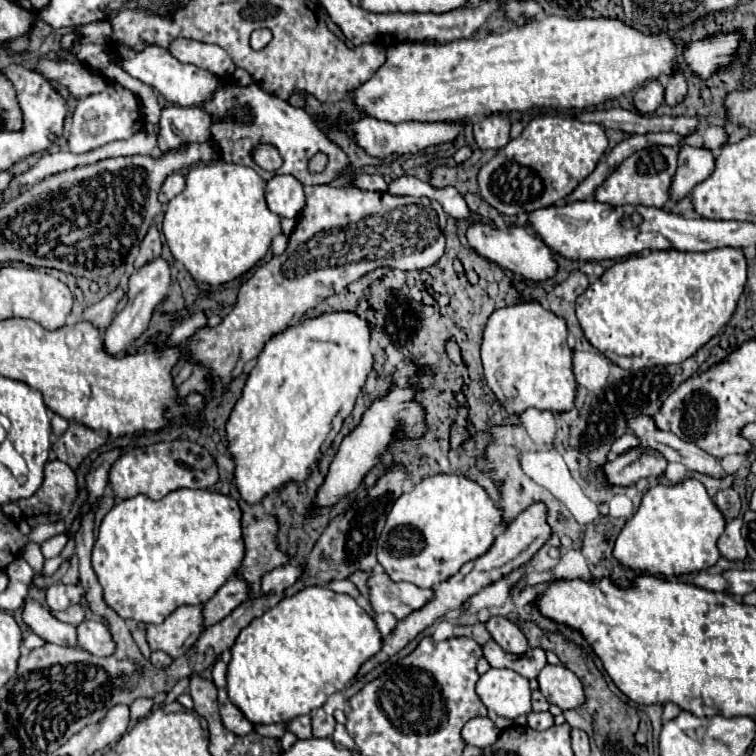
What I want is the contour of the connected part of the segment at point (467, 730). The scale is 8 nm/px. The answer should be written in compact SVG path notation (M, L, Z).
M474 717L462 729L462 739L468 745L480 747L480 749L492 745L498 739L498 735L500 735L500 729L494 725L490 717Z

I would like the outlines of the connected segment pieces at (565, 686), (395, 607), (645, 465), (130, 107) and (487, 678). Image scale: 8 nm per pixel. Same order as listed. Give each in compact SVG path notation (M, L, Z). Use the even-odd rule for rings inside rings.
M546 665L538 675L538 683L548 703L558 705L562 711L578 709L586 703L586 693L580 679L564 665Z
M374 573L368 581L370 601L374 613L390 611L396 619L404 619L414 611L420 611L434 599L432 589L416 587L414 583L396 583L386 573Z
M634 447L622 455L618 455L612 461L606 461L602 465L602 473L606 475L608 485L618 487L630 487L640 477L652 477L662 475L666 469L666 461L662 455L656 455L654 451L646 451L642 447Z
M110 83L108 89L104 89L104 93L88 95L78 101L72 115L70 131L68 131L68 147L72 153L88 153L114 139L128 139L134 133L142 131L144 125L146 121L142 117L136 95L118 83Z
M488 669L476 683L476 693L500 717L516 719L532 711L530 683L512 669Z

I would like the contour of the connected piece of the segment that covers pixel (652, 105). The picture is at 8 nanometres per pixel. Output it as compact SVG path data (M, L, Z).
M648 81L634 93L634 107L642 115L652 115L664 103L664 87L660 81Z

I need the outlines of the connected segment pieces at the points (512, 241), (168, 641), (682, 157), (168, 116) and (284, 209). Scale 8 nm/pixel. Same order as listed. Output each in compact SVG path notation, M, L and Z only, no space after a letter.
M474 221L468 227L468 243L472 249L476 249L476 253L484 255L488 261L498 263L504 269L510 269L512 273L528 279L528 281L546 281L550 277L556 275L556 271L560 269L558 261L556 261L556 253L540 239L538 233L530 231L528 227L508 227L508 229L494 229L490 225L478 223Z
M182 605L164 623L146 625L146 639L152 651L164 651L172 659L182 657L206 631L204 605Z
M682 147L678 153L678 169L670 185L670 201L678 203L684 199L704 177L708 177L714 169L714 155L708 149L698 147Z
M172 105L162 109L158 147L164 153L178 151L188 143L206 143L214 119L204 107Z
M276 175L268 181L266 187L266 203L268 209L280 217L296 219L304 209L304 191L302 183L292 175Z

